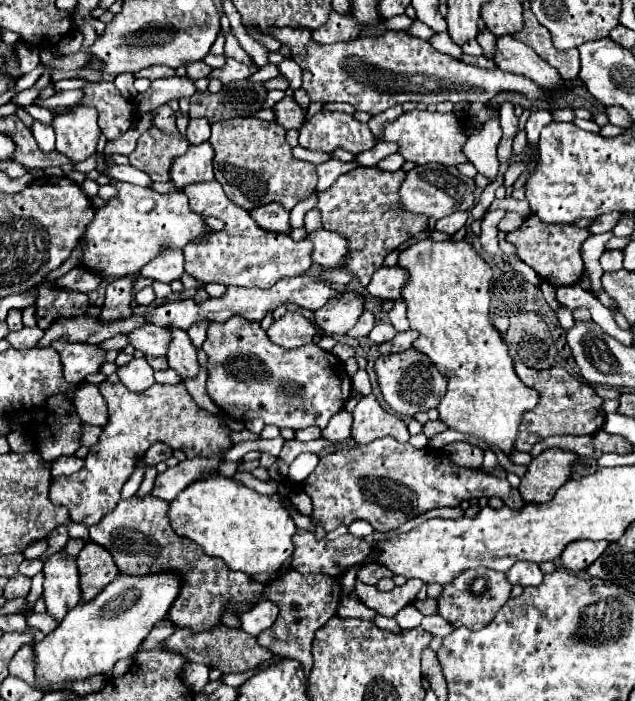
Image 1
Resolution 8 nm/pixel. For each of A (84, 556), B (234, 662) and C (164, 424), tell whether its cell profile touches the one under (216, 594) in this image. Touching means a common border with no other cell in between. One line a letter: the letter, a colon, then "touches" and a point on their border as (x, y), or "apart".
A: touches (108, 553)
B: touches (199, 631)
C: touches (104, 516)

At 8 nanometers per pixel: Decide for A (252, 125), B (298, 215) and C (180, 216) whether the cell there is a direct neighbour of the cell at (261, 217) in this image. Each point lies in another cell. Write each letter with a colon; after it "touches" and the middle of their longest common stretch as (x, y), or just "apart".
A: touches (271, 203)
B: touches (289, 221)
C: apart

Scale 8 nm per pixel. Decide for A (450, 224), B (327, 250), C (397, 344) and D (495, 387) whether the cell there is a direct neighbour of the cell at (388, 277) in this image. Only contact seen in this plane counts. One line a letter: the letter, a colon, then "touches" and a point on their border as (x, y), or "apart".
A: apart
B: apart
C: apart
D: touches (406, 280)

